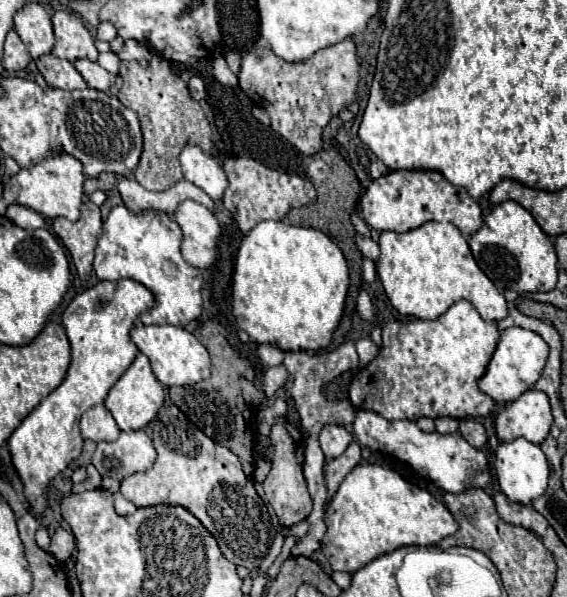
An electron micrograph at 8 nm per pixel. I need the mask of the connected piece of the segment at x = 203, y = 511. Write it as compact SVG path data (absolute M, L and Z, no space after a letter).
M175 405L163 407L153 421L153 443L159 453L153 469L123 479L121 495L135 503L135 507L185 507L215 537L219 549L231 563L255 571L269 551L275 527L267 505L257 495L253 481L243 473L237 455L213 443Z

